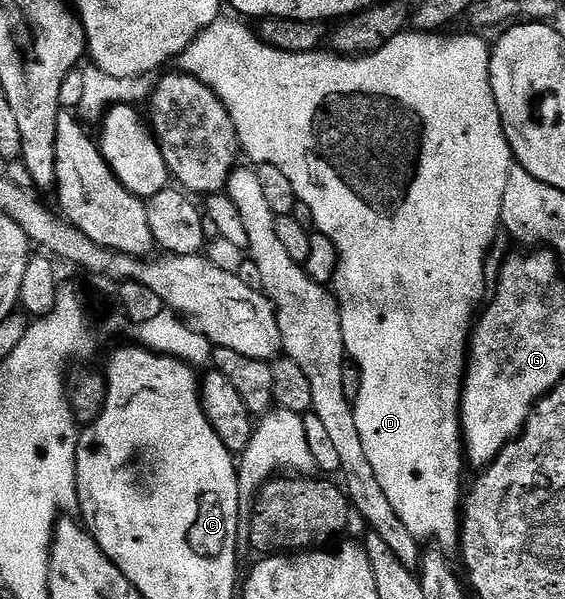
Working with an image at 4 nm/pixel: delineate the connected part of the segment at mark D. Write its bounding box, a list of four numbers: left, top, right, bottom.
[179,17,515,549]

